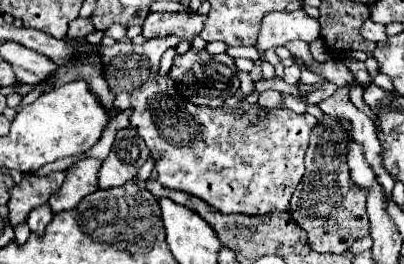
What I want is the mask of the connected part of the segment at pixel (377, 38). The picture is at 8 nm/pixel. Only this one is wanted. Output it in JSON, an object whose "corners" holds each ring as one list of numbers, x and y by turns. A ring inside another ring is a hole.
{"corners":[[367,19,367,21,363,23,361,35,363,35,367,41,373,41,373,43,381,43,381,41,387,39,387,35,385,35,385,25,379,25,379,23,371,21,371,19]]}

